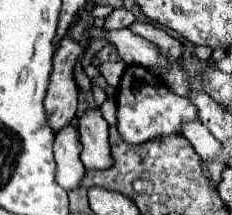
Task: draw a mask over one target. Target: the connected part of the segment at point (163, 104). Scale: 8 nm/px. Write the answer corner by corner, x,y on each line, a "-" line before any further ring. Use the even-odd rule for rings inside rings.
130,65
118,85
118,133
128,143
146,143
160,135
180,133
180,125
184,121
198,121
196,107
190,99
176,95
170,91
158,77
154,77
144,67

